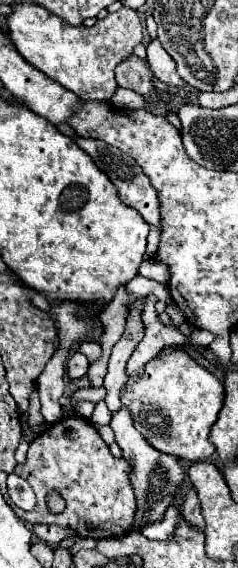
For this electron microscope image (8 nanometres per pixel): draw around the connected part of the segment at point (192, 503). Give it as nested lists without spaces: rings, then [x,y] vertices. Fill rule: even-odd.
[[[189,490],[189,492],[187,492],[185,502],[183,502],[183,506],[181,506],[181,512],[183,512],[183,516],[185,516],[185,520],[187,520],[189,524],[193,524],[193,526],[197,526],[197,528],[203,530],[205,520],[203,520],[203,516],[201,516],[201,502],[199,502],[199,496],[197,496],[195,490]]]

